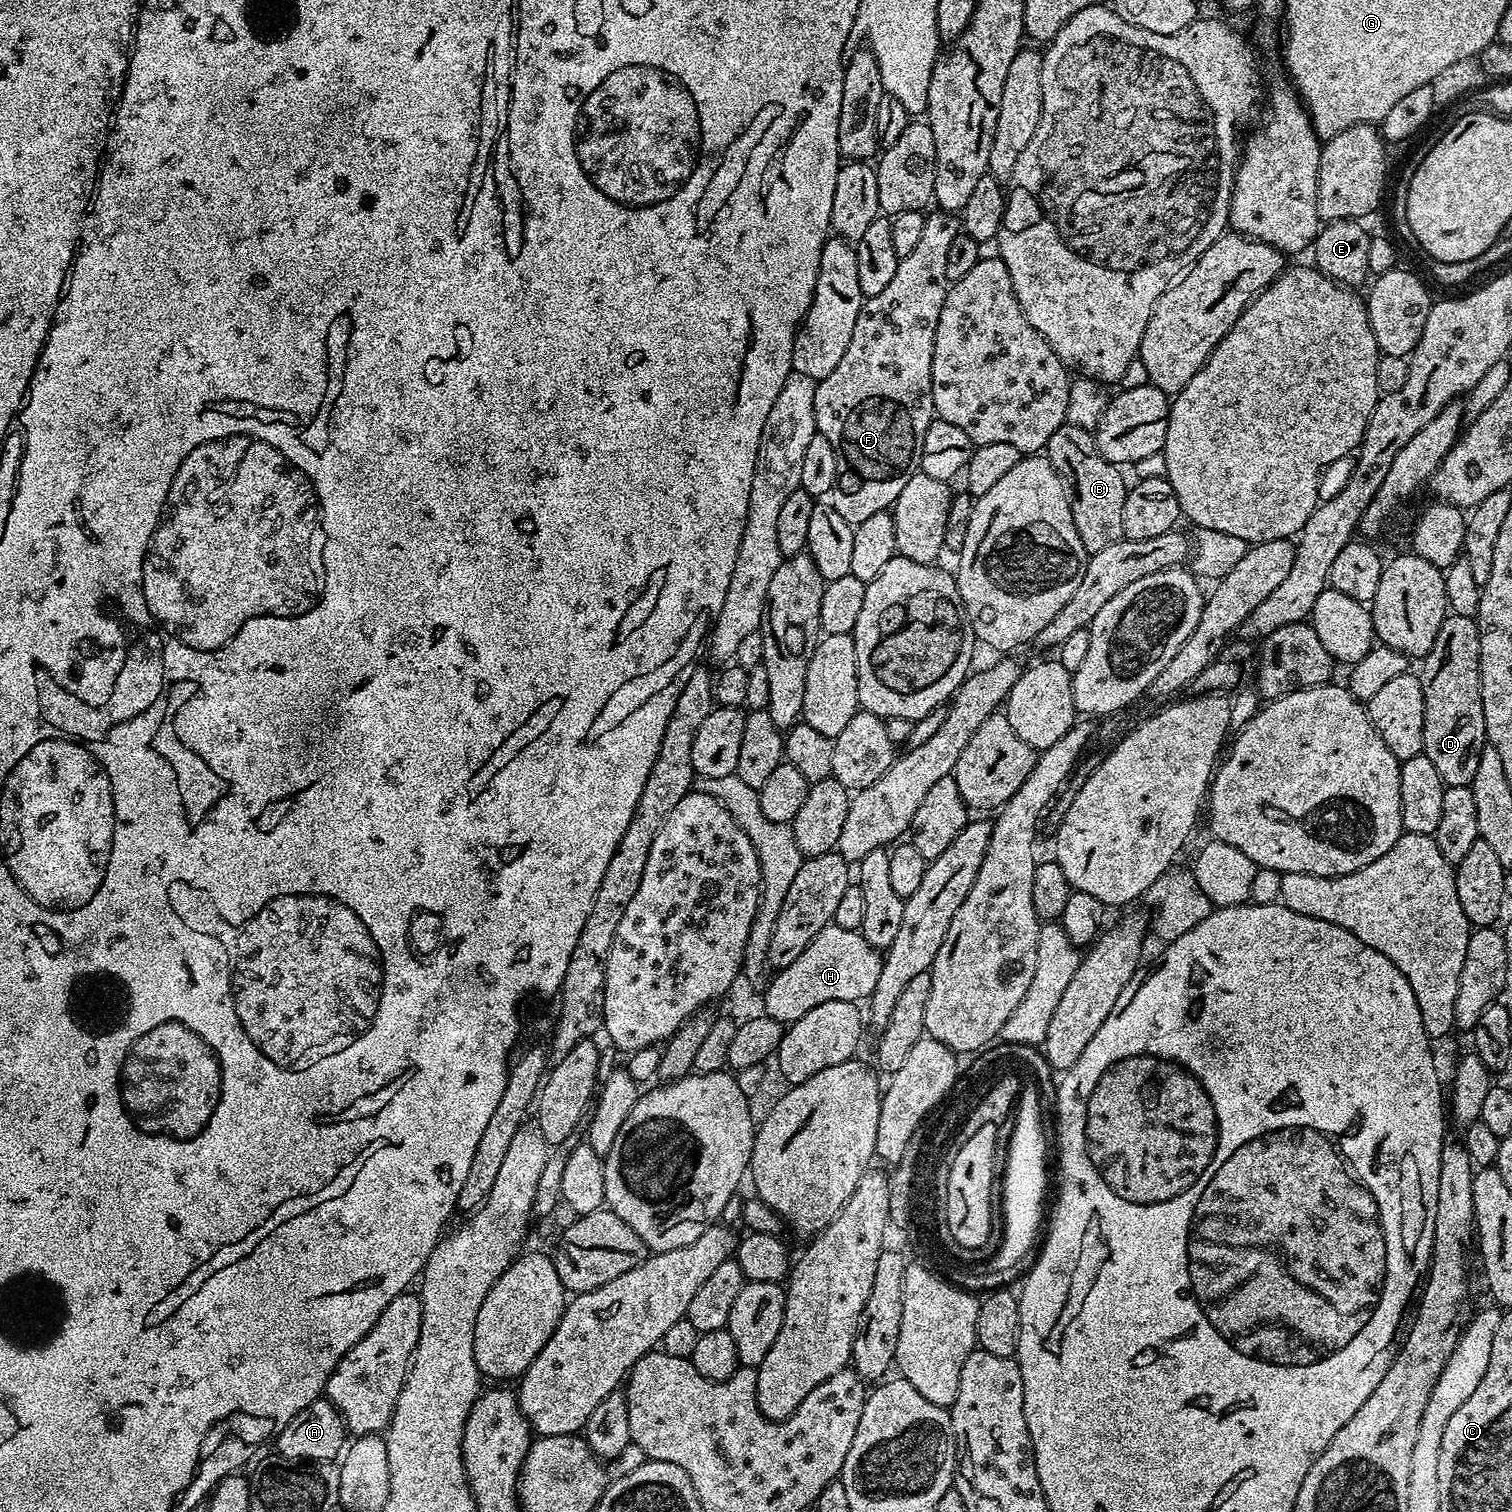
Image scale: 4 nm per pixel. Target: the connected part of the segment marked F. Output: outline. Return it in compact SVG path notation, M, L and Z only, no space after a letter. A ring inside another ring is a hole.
M932 210L924 217L922 235L914 245L914 250L910 254L900 257L898 270L894 270L894 279L882 294L874 294L867 297L858 314L858 322L854 322L854 335L850 338L850 346L846 346L846 354L842 354L842 362L834 366L831 374L826 374L826 378L816 385L814 394L814 418L816 419L816 430L819 435L834 446L836 455L836 485L832 487L830 493L830 503L846 522L854 526L866 522L866 518L871 518L879 512L887 512L895 504L898 494L902 494L906 482L910 482L913 474L920 471L920 455L922 454L922 442L926 438L926 430L932 425L934 419L934 409L932 407L932 359L934 358L934 334L938 330L938 314L942 314L942 306L946 302L950 282L946 278L946 258L948 257L950 242L962 231L962 224L953 213Z

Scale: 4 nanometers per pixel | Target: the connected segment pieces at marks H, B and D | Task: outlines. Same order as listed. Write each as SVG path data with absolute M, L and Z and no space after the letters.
M827 924L790 966L779 969L769 979L762 992L763 1015L787 1026L802 1018L802 1014L810 1014L814 1006L822 1006L822 1002L867 1001L878 982L878 974L882 974L883 965L881 953L866 942L863 932Z
M1065 422L1050 434L1046 455L1070 493L1074 526L1078 530L1078 538L1082 538L1084 549L1091 554L1106 550L1106 546L1124 539L1122 509L1126 506L1129 485L1124 484L1124 476L1120 473L1123 471L1102 458L1095 435L1087 428Z
M1448 615L1442 622L1442 626L1438 630L1438 638L1434 638L1434 646L1428 651L1427 656L1423 657L1424 672L1419 673L1420 685L1422 686L1422 694L1424 695L1424 750L1422 755L1430 758L1430 762L1434 762L1434 770L1438 770L1438 774L1442 778L1442 782L1450 788L1454 786L1462 786L1463 788L1471 785L1474 773L1478 771L1478 758L1482 758L1482 750L1488 739L1486 734L1486 718L1482 714L1482 690L1480 689L1480 625L1471 616L1454 616Z

